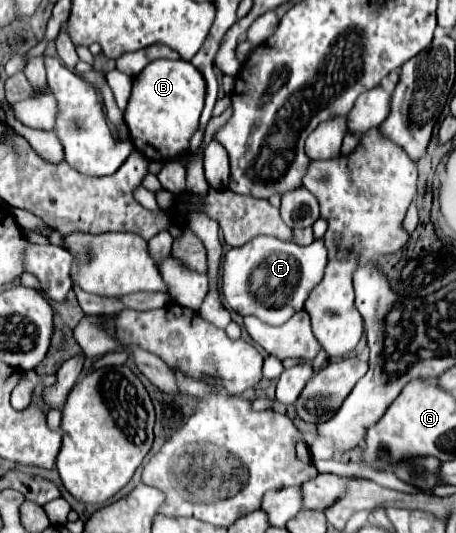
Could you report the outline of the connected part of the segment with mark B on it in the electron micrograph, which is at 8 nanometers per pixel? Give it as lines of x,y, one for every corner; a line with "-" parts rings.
152,61
140,75
134,77
130,101
126,105
126,125
134,147
148,161
170,161
188,155
190,139
200,127
200,113
204,105
204,79
188,61

